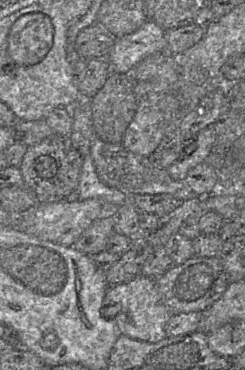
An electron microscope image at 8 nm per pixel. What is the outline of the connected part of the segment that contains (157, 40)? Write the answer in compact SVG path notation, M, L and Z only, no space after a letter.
M146 20L133 33L116 39L107 61L112 71L131 74L142 59L165 51L165 30L155 22Z

